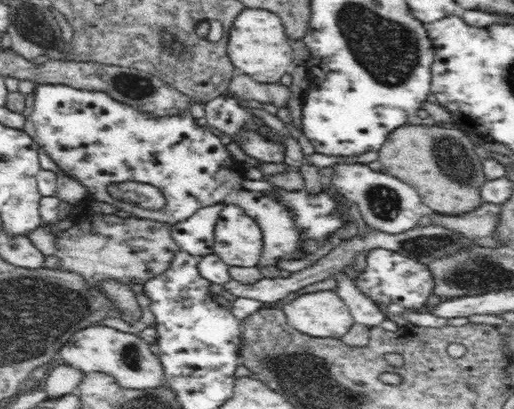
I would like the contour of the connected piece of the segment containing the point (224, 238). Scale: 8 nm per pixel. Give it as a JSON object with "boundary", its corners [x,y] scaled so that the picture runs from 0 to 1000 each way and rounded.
{"boundary":[[[465,504],[430,511],[416,560],[414,614],[444,650],[492,653],[510,623],[512,587],[496,538]]]}

